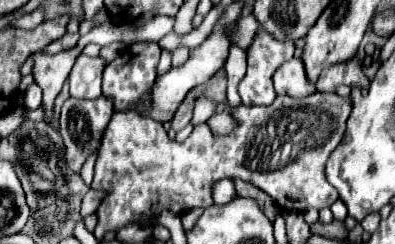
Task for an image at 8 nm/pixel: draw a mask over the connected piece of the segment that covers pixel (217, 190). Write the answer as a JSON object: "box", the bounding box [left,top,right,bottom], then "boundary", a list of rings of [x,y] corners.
{"box":[212,178,236,204],"boundary":[[[224,178],[224,180],[218,180],[214,186],[212,186],[212,196],[214,196],[214,204],[224,204],[224,202],[230,202],[232,196],[236,194],[234,190],[234,184],[232,180]]]}

